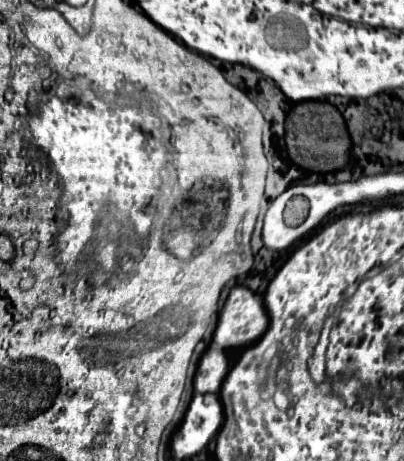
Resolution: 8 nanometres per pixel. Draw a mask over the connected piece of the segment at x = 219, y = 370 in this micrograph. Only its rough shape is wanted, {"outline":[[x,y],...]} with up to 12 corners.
{"outline":[[210,347],[194,377],[196,393],[218,395],[228,359]]}

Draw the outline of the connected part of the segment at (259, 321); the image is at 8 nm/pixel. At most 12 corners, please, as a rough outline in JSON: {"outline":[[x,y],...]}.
{"outline":[[246,287],[222,307],[214,343],[250,347],[268,329],[266,307]]}

